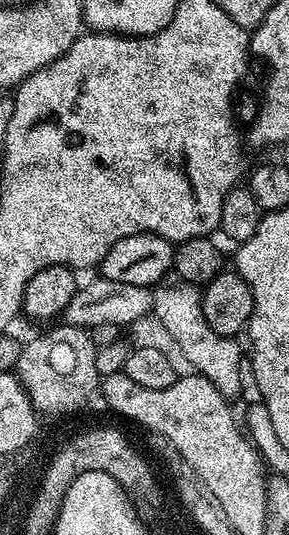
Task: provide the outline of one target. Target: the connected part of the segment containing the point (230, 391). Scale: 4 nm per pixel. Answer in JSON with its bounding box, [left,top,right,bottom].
[154,286,243,400]

